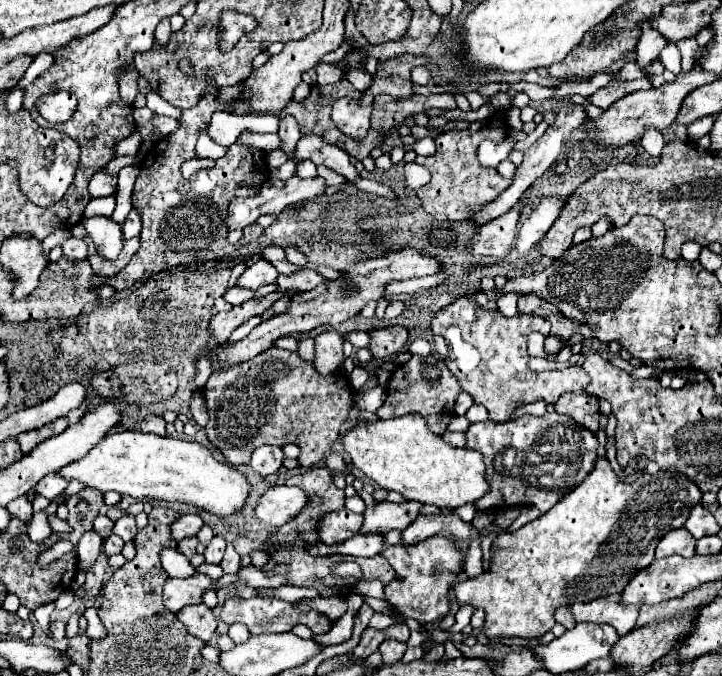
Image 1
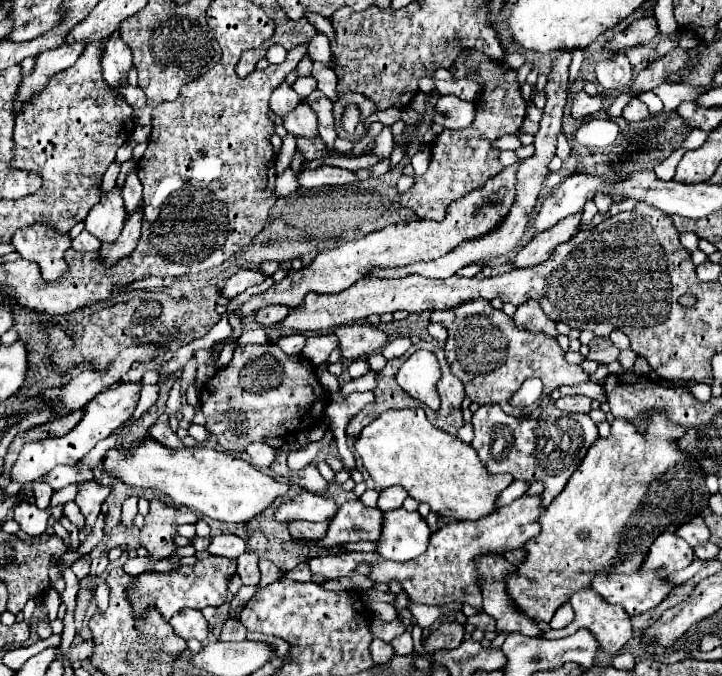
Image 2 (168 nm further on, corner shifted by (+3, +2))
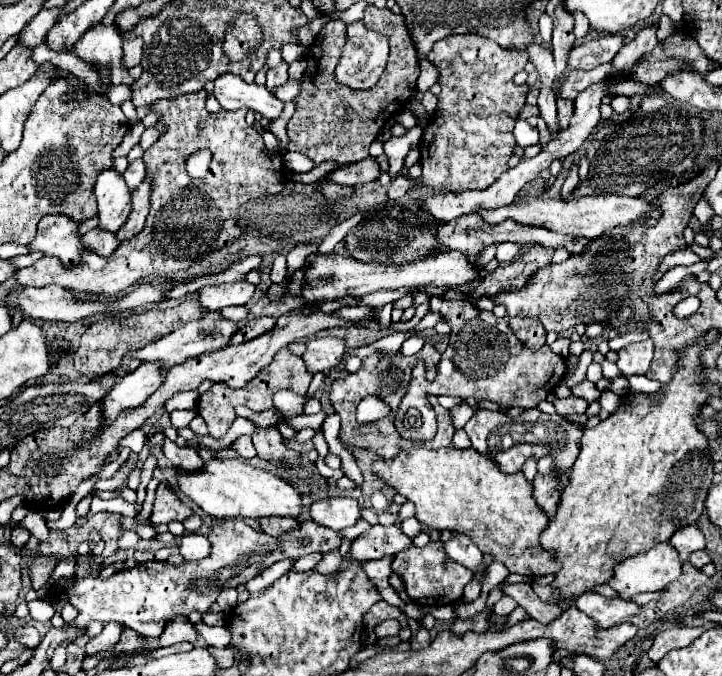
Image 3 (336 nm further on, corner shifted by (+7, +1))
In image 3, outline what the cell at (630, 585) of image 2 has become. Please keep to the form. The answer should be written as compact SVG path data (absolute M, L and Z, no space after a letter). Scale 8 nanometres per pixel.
M586 592L574 600L574 606L596 622L596 628L610 628L640 612L640 606L622 598L604 598L594 592Z

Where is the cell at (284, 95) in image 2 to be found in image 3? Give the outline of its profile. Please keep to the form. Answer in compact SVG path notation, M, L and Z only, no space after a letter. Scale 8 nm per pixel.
M282 62L280 66L276 66L276 68L270 68L270 70L268 70L266 88L268 88L268 90L274 90L274 88L282 86L286 80L288 80L288 64L286 64L286 62Z

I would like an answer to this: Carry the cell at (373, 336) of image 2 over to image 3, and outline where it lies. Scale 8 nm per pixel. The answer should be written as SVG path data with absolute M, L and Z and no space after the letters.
M312 338L302 354L306 370L310 374L336 368L344 356L344 340L340 338Z

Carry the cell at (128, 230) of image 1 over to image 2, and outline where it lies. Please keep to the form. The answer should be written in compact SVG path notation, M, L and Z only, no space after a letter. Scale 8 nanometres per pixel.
M132 169L132 173L126 177L126 185L122 189L122 197L124 197L124 207L128 215L134 215L142 209L142 183L136 175L136 171Z

